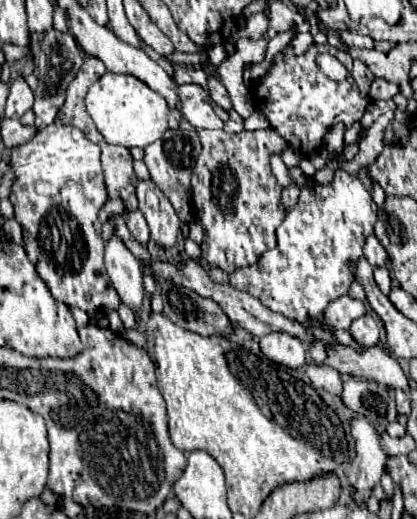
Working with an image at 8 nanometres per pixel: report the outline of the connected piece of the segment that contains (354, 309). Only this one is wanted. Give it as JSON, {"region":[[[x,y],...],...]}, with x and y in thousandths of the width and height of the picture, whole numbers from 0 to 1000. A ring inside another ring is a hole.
{"region":[[[818,570],[808,578],[799,578],[784,597],[779,597],[779,613],[799,632],[823,632],[837,636],[842,620],[866,613],[880,601],[875,586],[866,578],[851,578],[842,570]]]}

